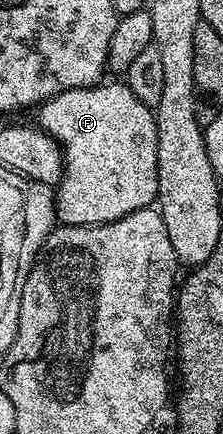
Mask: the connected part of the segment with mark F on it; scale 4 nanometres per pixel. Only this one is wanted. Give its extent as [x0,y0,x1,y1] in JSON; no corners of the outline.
[36,80,158,226]

